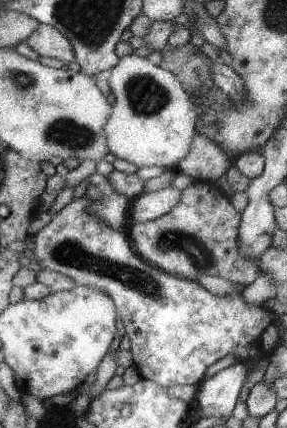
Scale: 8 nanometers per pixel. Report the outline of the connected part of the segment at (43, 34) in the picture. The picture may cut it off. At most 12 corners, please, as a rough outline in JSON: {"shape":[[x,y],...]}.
{"shape":[[38,25],[25,43],[40,57],[74,61],[70,41]]}

